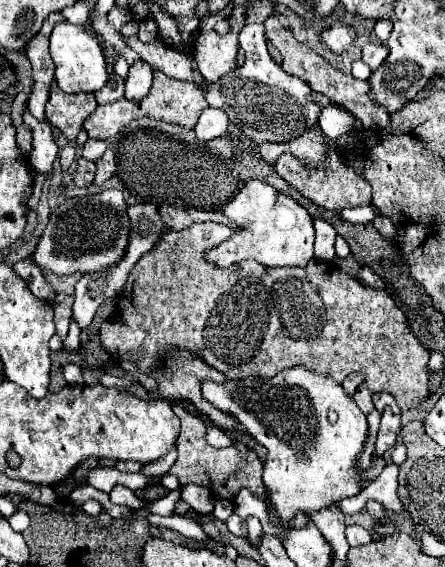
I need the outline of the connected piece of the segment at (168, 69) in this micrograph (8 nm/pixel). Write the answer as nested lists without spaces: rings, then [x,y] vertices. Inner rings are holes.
[[[124,38],[124,42],[132,50],[136,50],[140,54],[140,58],[144,62],[148,62],[152,68],[160,68],[160,70],[164,70],[164,74],[168,74],[172,78],[192,80],[196,84],[202,78],[192,56],[188,56],[184,52],[176,52],[176,50],[164,46],[160,40],[146,44],[146,42],[140,42],[138,38]]]

